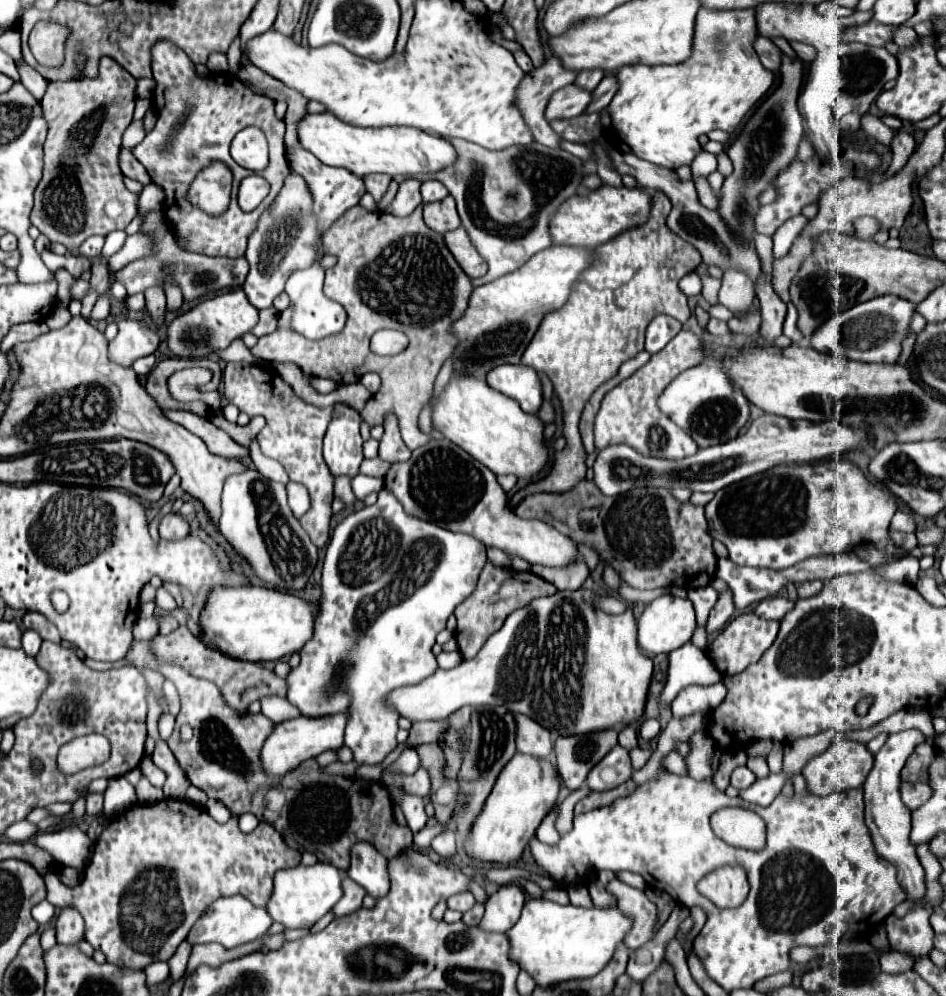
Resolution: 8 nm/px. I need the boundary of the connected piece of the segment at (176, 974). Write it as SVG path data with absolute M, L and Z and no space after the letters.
M185 940L185 942L181 942L181 946L177 948L177 952L169 958L169 968L171 968L171 980L179 980L183 974L185 974L185 970L187 970L187 960L189 960L189 956L191 956L191 944Z

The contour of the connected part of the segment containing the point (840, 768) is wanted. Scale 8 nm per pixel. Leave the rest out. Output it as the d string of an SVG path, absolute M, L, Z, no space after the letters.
M837 736L833 740L833 746L829 746L825 752L817 754L815 758L811 758L801 774L807 780L807 790L817 794L817 796L827 796L833 792L843 792L843 790L853 790L853 788L861 788L861 782L865 780L865 776L869 774L873 764L873 754L867 752L865 744L857 744L851 740L845 740L841 736Z

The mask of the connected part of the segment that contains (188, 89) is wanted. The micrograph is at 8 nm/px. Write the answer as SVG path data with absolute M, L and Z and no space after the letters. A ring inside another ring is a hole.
M157 40L151 46L151 68L153 78L157 82L157 90L153 92L153 104L159 110L159 118L155 128L143 138L143 142L133 148L133 154L147 168L153 184L165 190L165 220L169 220L169 224L173 226L175 236L185 234L185 238L189 238L189 252L239 258L245 254L247 240L257 228L259 216L273 204L289 174L283 142L285 122L275 116L271 98L255 94L249 86L239 82L235 74L211 74L207 78L197 78L193 62L189 62L187 54L181 52L179 46L169 40ZM185 116L185 122L178 126L177 122ZM245 126L261 128L269 142L269 166L257 174L271 184L271 192L265 202L257 206L255 212L243 212L237 204L239 182L251 176L251 170L237 166L229 152L235 134L241 132ZM215 160L223 162L233 172L231 202L229 208L219 216L211 216L187 200L189 186L197 172L201 172Z

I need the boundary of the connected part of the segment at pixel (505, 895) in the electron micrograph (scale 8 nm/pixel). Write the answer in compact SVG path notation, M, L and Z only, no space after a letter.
M517 884L501 886L485 904L485 916L479 922L481 930L493 934L507 932L517 922L523 904L525 894Z

